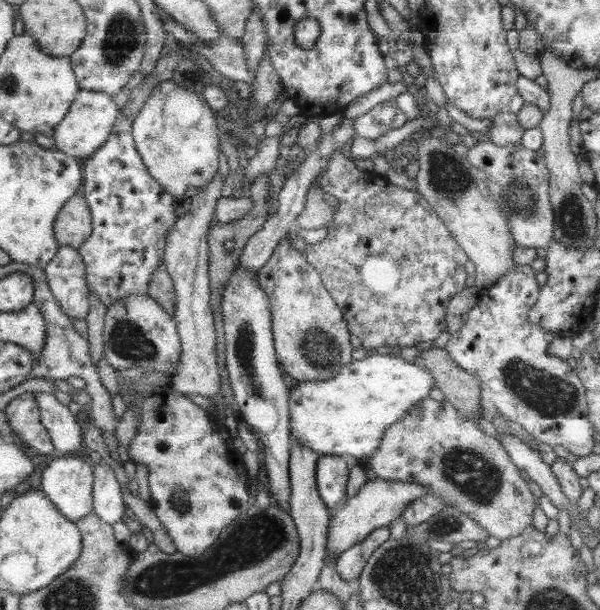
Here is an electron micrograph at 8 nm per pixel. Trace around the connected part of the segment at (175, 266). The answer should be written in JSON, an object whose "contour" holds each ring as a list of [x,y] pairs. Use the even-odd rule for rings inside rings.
{"contour":[[[216,176],[207,186],[192,198],[189,207],[185,209],[174,231],[168,234],[166,254],[162,264],[174,281],[176,291],[176,320],[181,337],[183,352],[179,369],[172,377],[171,387],[184,394],[196,393],[204,397],[212,397],[219,393],[222,395],[220,385],[220,367],[218,367],[218,355],[216,355],[216,318],[212,311],[212,286],[209,274],[210,246],[208,234],[214,221],[218,200],[222,197],[224,179]]]}

